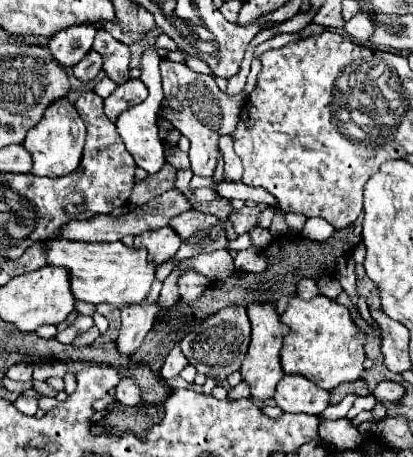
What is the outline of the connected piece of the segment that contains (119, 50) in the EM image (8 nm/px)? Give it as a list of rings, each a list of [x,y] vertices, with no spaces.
[[[104,28],[98,30],[92,50],[98,52],[104,60],[104,74],[116,84],[124,84],[130,80],[130,48],[122,42],[116,42]]]

